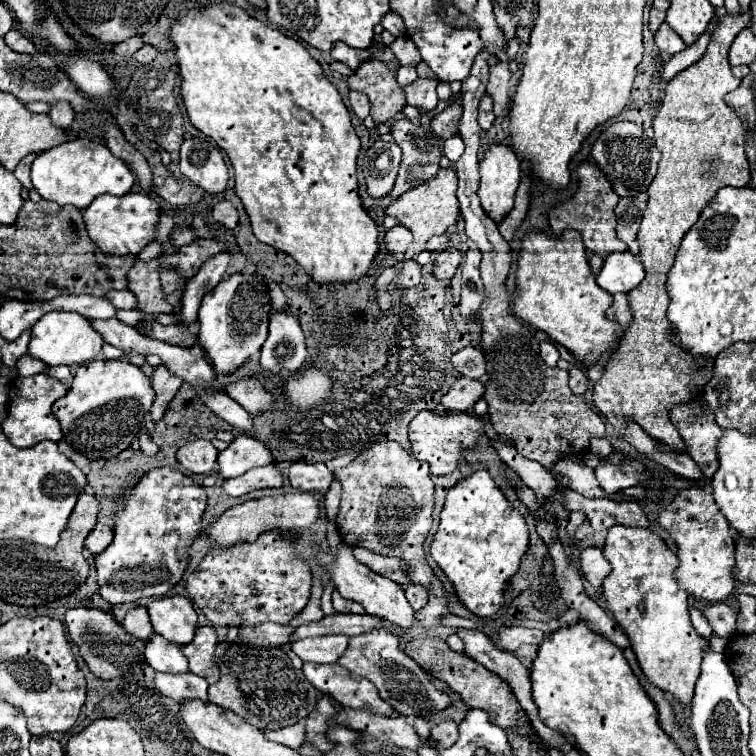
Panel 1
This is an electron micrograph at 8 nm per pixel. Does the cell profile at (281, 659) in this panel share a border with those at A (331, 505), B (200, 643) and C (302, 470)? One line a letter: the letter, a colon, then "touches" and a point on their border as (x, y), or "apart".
A: apart
B: touches (219, 675)
C: apart

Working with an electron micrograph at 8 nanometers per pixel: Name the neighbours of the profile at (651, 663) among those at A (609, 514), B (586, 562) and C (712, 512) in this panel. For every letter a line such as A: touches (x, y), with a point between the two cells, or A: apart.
A: touches (627, 526)
B: touches (608, 563)
C: touches (678, 561)

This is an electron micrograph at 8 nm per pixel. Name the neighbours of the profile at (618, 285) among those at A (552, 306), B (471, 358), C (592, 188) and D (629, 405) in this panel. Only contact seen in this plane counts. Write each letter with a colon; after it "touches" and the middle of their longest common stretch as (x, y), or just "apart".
A: touches (601, 286)
B: apart
C: touches (615, 251)
D: touches (644, 274)

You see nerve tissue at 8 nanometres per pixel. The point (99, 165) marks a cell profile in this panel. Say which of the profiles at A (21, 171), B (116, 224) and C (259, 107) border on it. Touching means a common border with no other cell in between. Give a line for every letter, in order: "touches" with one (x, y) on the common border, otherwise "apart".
A: touches (30, 170)
B: touches (105, 193)
C: apart

